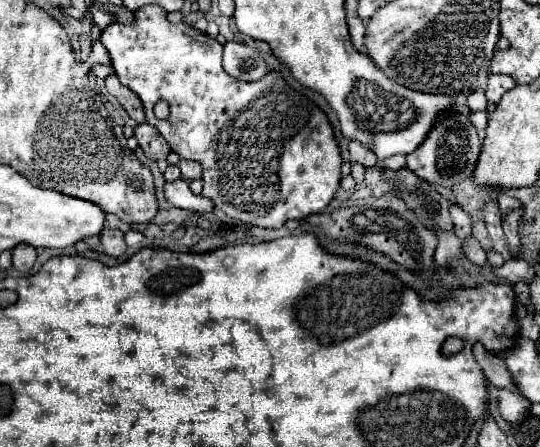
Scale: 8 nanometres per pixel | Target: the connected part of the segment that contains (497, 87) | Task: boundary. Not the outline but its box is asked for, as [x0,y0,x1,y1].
[486,74,516,104]

